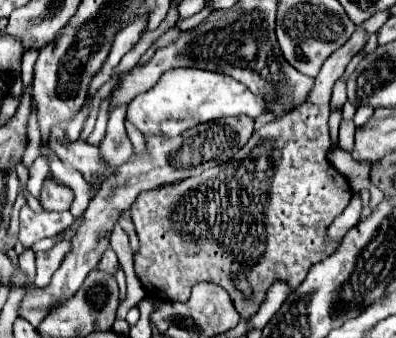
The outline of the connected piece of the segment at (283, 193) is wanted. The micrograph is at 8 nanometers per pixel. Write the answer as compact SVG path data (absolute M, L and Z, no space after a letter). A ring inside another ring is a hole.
M359 26L353 36L323 62L307 100L291 112L285 112L283 116L255 130L243 150L239 150L229 162L219 164L199 176L185 178L179 184L139 194L131 206L131 218L139 236L135 272L149 296L157 300L167 298L169 302L187 302L195 284L213 282L231 296L235 310L247 320L257 314L273 282L285 282L289 290L295 292L295 288L299 288L299 284L305 280L309 268L335 252L339 242L327 238L327 228L347 208L353 194L347 178L339 174L327 160L327 148L331 148L327 124L329 100L335 80L345 72L347 64L365 46L365 42L367 32ZM241 272L247 274L253 286L251 298L243 298L243 294L231 284L231 274Z

